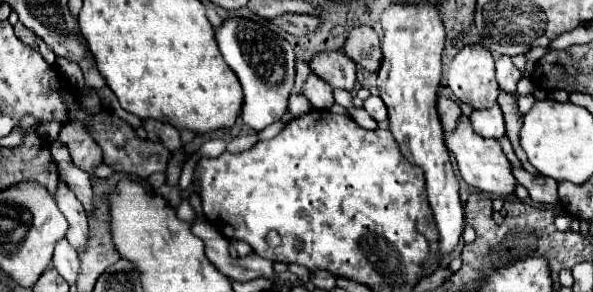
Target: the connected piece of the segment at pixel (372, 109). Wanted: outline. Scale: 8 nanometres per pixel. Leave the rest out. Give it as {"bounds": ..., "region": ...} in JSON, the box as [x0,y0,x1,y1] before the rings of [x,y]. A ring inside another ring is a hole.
{"bounds":[363,95,387,121],"region":[[[377,95],[367,97],[365,103],[363,103],[363,109],[365,109],[375,121],[385,121],[385,119],[387,119],[387,107],[383,105],[381,97],[377,97]]]}

